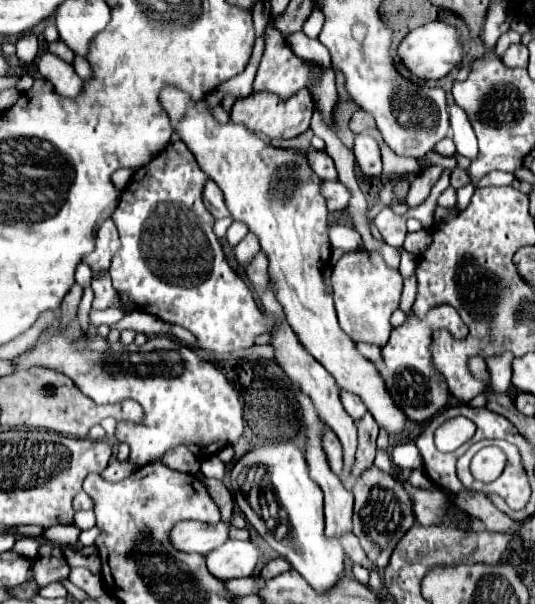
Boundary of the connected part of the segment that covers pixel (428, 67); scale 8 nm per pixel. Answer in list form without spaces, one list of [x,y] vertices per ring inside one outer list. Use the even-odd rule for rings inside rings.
[[[431,21],[413,29],[399,47],[401,63],[423,79],[441,79],[463,61],[463,41],[459,29],[445,21]]]

